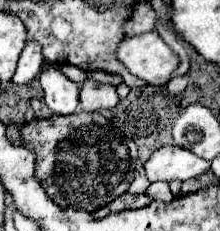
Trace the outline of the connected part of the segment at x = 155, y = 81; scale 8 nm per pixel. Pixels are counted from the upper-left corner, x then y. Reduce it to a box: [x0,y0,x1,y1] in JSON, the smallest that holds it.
[117,30,179,86]

